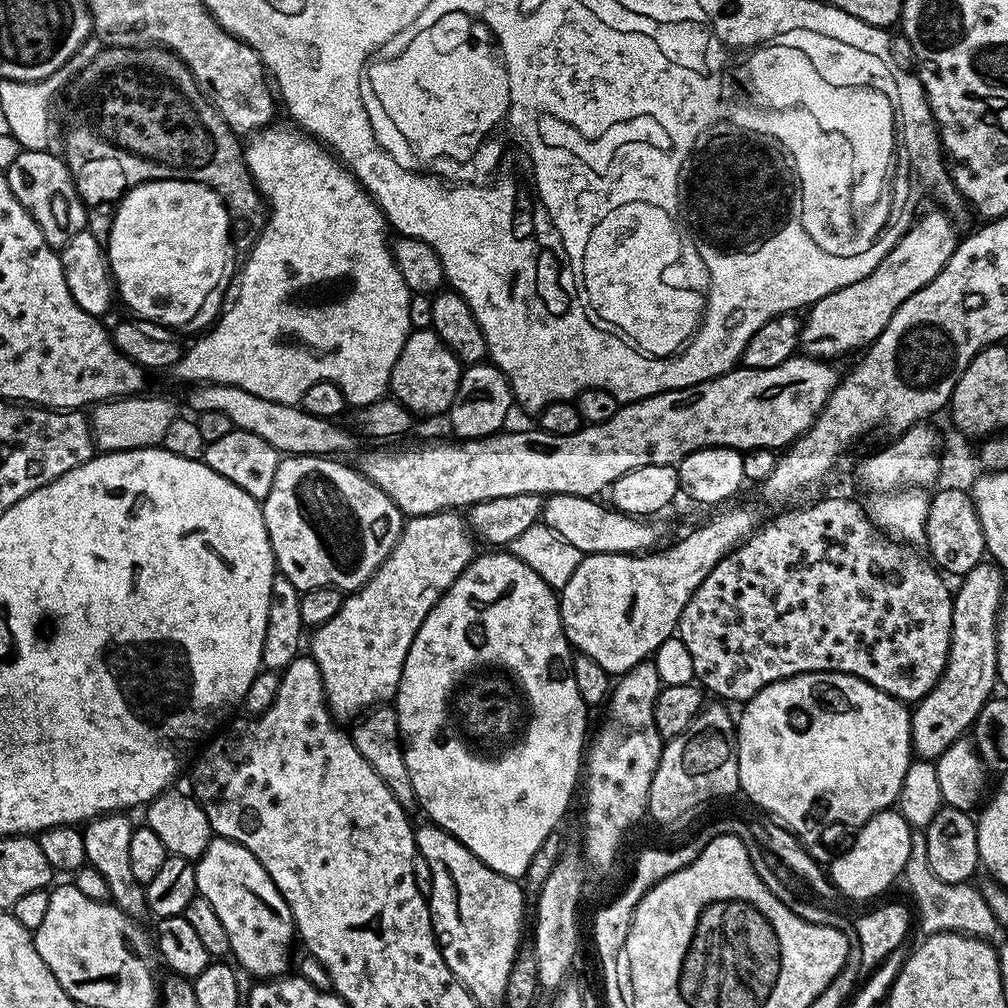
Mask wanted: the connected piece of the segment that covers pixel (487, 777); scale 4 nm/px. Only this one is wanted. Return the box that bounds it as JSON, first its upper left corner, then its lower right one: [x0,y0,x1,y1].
[394,550,589,878]

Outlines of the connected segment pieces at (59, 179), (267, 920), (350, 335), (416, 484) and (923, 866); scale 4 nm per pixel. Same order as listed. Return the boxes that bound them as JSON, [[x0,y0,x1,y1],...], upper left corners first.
[[6,150,88,249],[195,838,297,978],[174,126,413,408],[358,354,838,517],[903,830,999,940]]

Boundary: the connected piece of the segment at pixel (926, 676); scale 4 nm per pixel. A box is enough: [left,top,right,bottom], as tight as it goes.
[678,496,953,702]

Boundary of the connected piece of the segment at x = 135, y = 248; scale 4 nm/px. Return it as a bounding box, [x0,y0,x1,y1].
[106,179,232,330]

